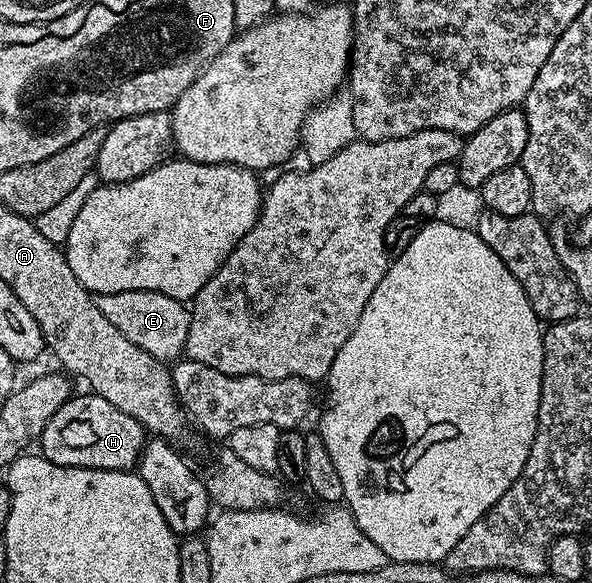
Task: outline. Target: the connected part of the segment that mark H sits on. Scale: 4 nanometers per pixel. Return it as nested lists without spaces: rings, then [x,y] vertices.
[[[92,392],[84,393],[69,398],[61,405],[59,412],[55,412],[51,420],[47,420],[47,428],[43,428],[39,439],[40,453],[60,466],[132,471],[140,463],[141,452],[145,449],[145,427],[127,416],[127,412],[119,412],[115,404],[107,404],[103,396]]]

